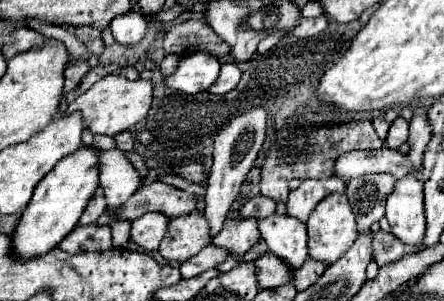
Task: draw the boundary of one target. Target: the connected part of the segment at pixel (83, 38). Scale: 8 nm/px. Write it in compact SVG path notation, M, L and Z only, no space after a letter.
M79 25L75 27L75 37L87 47L87 51L95 57L99 57L105 49L105 43L103 43L103 37L101 37L101 29L95 29L95 27L89 27L89 25Z

